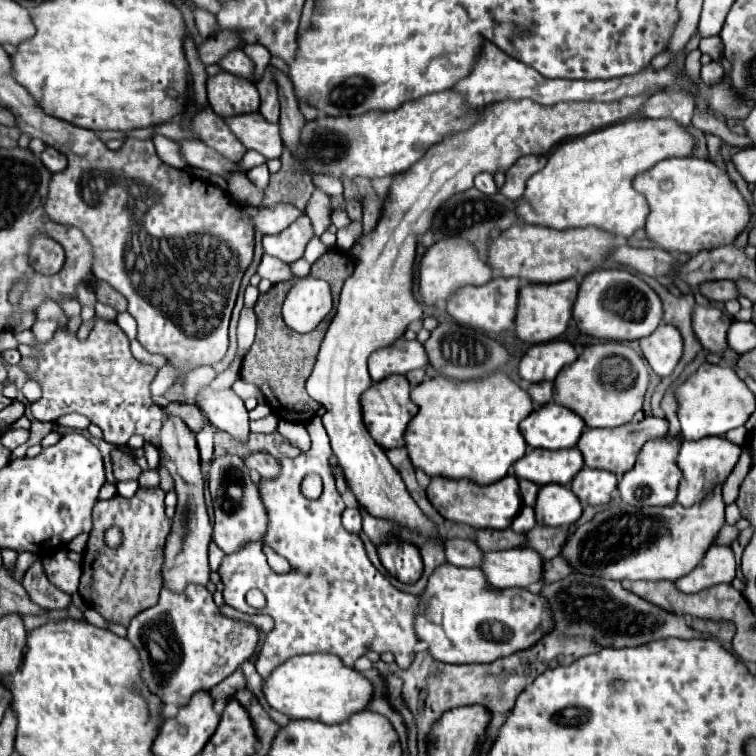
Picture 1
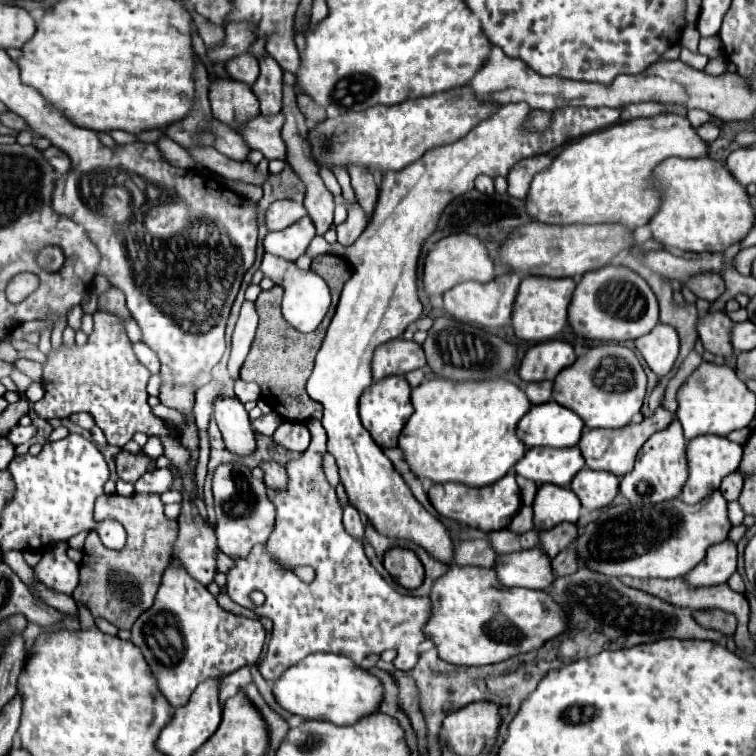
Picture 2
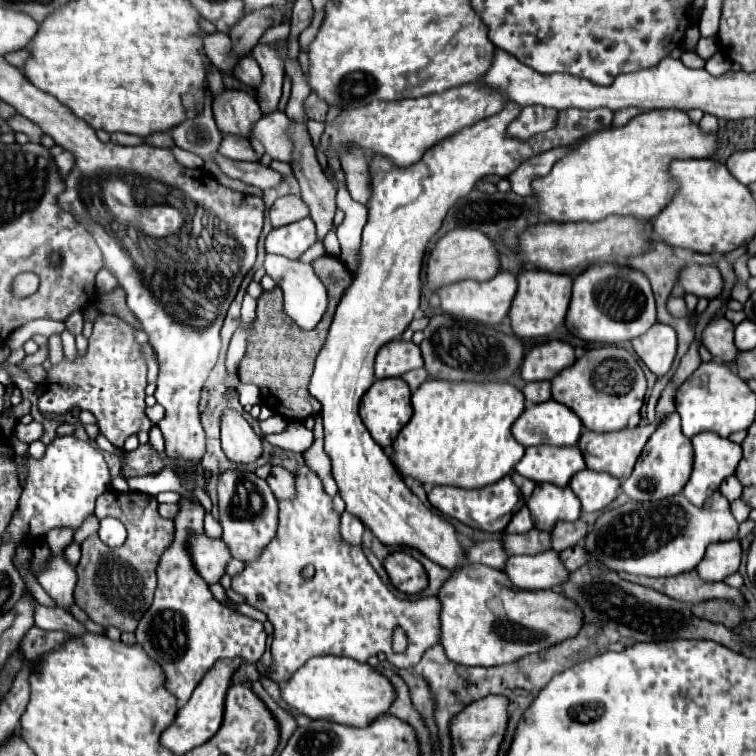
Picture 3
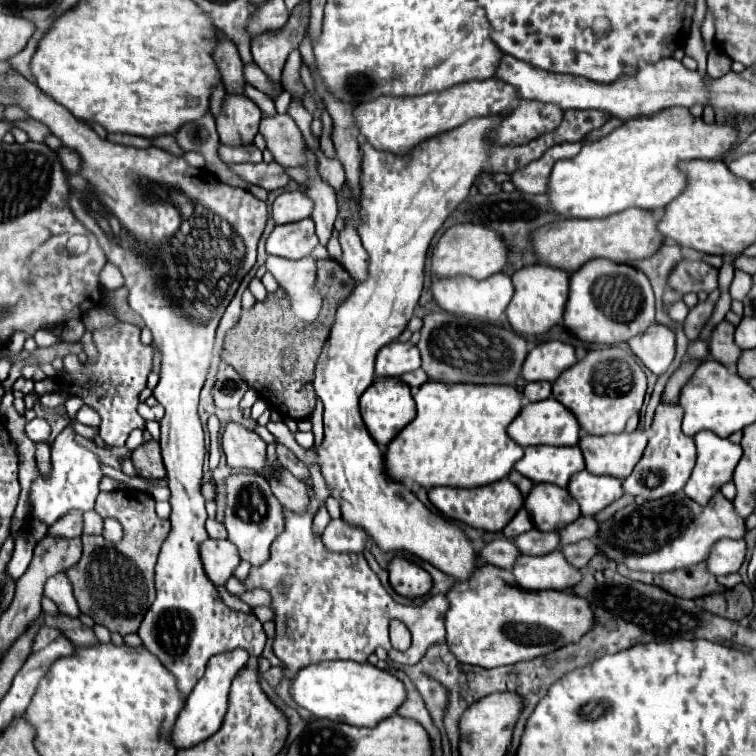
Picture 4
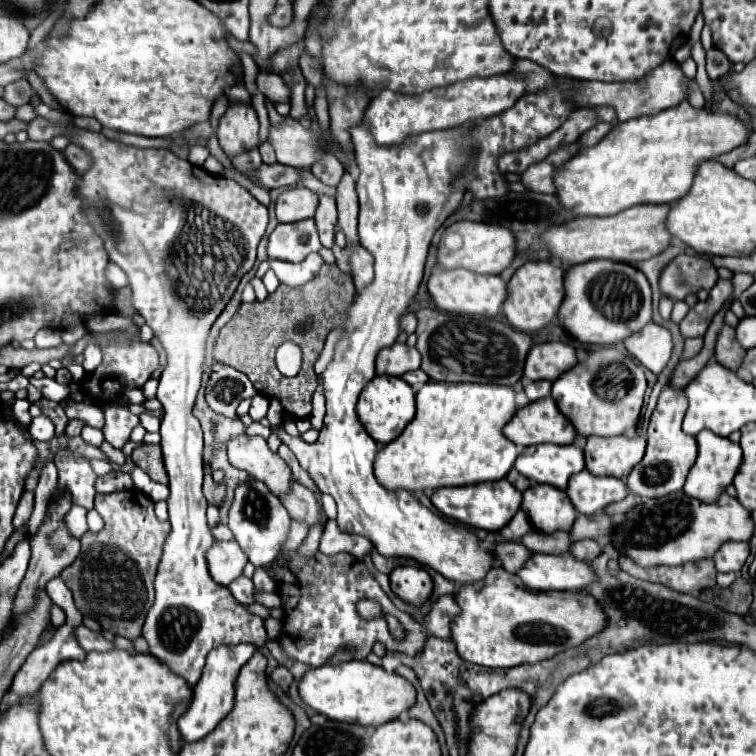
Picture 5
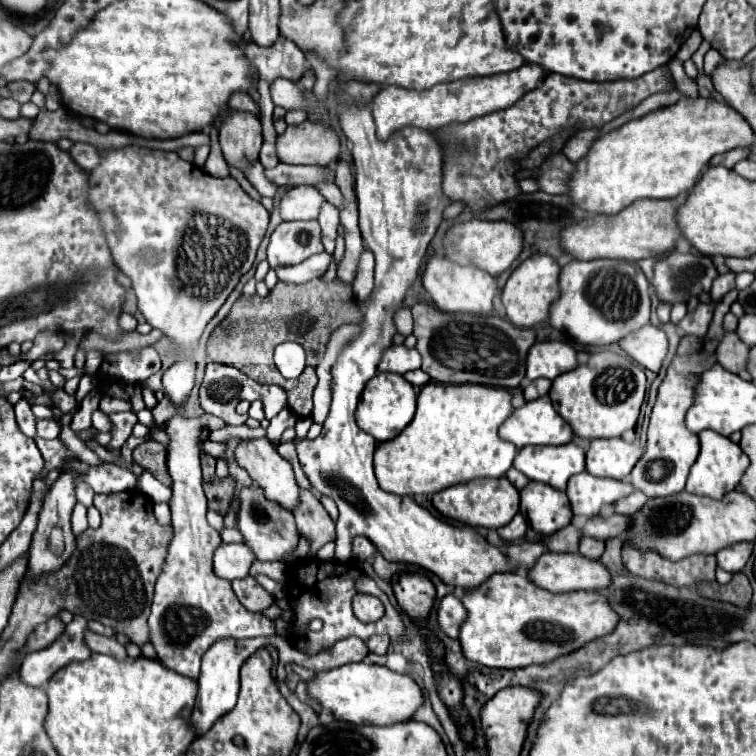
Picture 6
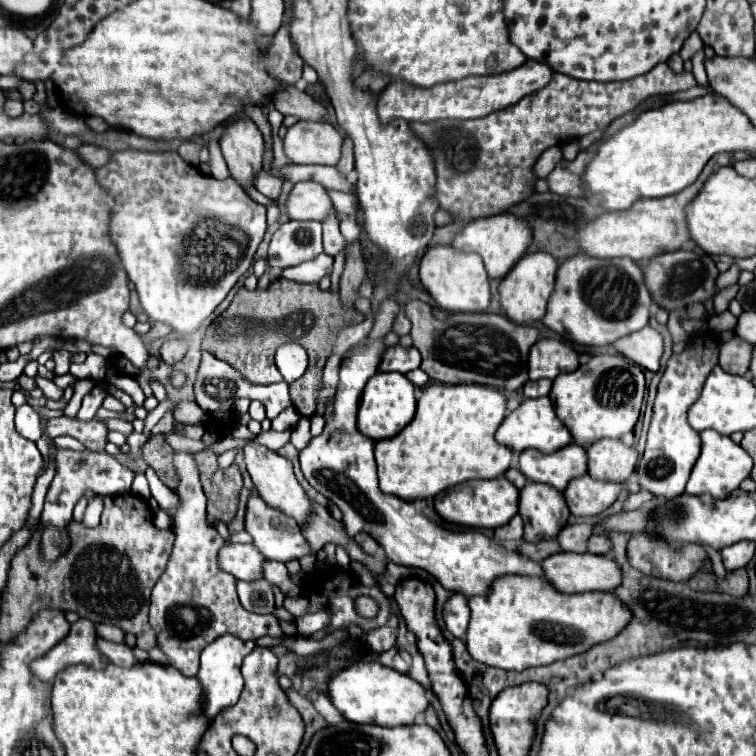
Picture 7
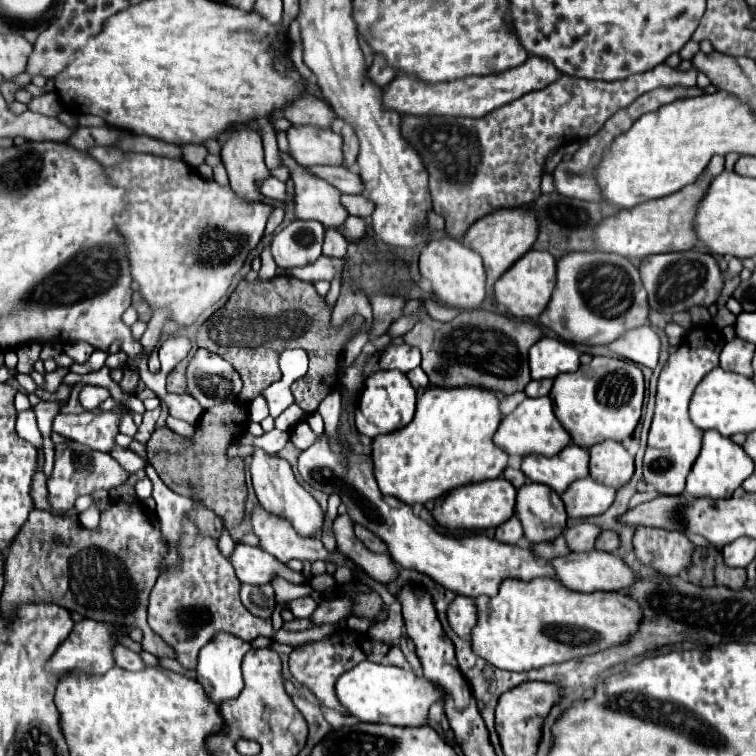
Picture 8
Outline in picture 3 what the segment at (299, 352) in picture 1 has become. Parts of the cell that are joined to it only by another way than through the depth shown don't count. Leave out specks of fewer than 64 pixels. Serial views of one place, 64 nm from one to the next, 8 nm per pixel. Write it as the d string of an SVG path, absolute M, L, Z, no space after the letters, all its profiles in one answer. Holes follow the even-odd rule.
M334 256L318 258L316 260L316 274L318 274L318 278L322 280L322 284L326 286L326 292L328 292L328 312L326 312L326 316L334 316L334 310L336 310L342 294L346 292L346 288L352 282L352 274ZM280 288L260 296L256 320L248 332L248 348L244 358L238 362L238 376L242 382L250 382L260 388L262 404L274 414L300 422L320 412L320 402L308 392L308 384L314 370L314 360L326 342L330 322L332 318L322 318L314 330L302 330L286 316Z

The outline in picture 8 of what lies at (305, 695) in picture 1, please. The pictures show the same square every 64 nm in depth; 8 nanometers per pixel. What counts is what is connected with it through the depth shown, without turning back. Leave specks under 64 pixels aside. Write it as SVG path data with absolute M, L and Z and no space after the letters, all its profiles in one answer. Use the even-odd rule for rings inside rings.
M360 662L350 672L344 672L336 682L336 696L354 718L362 722L380 722L380 724L386 722L392 726L424 726L428 724L430 706L444 700L444 692L436 684L432 684L426 678L416 676L412 670L404 670L398 666L386 666L386 664L374 664L374 662Z

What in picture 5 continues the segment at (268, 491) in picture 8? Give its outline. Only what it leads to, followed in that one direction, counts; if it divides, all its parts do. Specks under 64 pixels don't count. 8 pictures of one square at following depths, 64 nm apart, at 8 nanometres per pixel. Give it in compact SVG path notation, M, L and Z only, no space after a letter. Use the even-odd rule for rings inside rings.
M236 436L228 444L230 464L246 470L254 480L260 480L268 486L270 494L282 498L292 488L292 472L288 464L272 452L264 438L260 436Z

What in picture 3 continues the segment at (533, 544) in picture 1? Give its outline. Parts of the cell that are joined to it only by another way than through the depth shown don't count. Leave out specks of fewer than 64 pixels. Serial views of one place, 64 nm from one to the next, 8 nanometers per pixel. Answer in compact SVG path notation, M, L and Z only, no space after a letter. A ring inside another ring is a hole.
M578 518L576 522L556 524L556 528L552 530L552 548L556 552L562 552L568 546L576 546L586 538L588 532L590 532L590 526L582 518Z

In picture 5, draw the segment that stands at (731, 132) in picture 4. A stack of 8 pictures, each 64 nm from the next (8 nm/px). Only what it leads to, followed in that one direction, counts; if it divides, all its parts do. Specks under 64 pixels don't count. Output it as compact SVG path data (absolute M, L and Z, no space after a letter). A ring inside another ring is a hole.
M682 102L654 116L640 116L628 122L620 122L598 144L570 158L554 178L558 190L556 196L560 196L560 204L580 216L612 216L634 204L648 202L670 204L672 200L680 200L690 190L698 164L746 144L748 138L750 130L738 116L706 106L694 108L688 102Z

